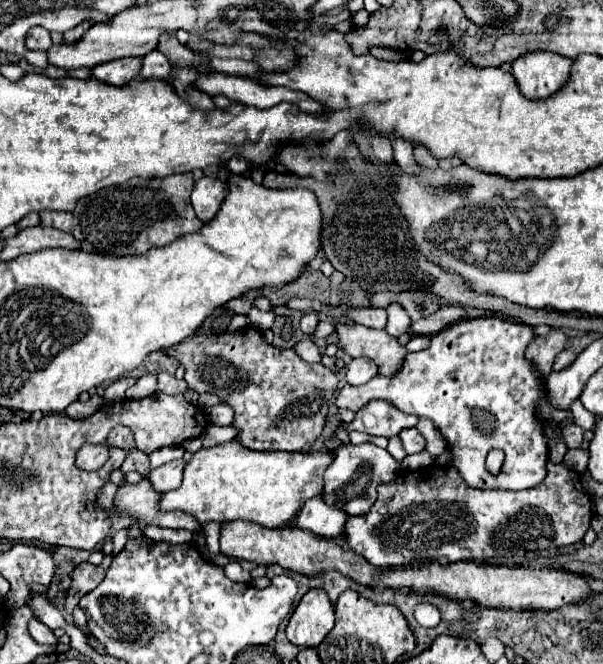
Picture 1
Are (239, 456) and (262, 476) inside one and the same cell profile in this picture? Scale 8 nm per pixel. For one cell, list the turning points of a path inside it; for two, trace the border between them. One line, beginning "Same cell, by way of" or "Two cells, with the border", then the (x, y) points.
Same cell, by way of (251, 464)

